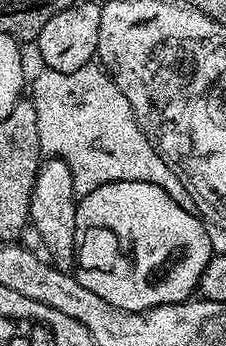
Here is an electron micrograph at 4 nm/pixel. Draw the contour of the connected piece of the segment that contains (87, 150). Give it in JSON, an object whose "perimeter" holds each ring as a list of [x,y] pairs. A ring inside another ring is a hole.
{"perimeter":[[[95,62],[72,72],[43,68],[32,84],[30,81],[29,98],[37,110],[39,151],[44,157],[64,160],[71,167],[76,197],[87,196],[109,182],[153,182],[181,210],[196,211],[195,199],[140,130],[129,98],[121,94],[106,68]]]}

